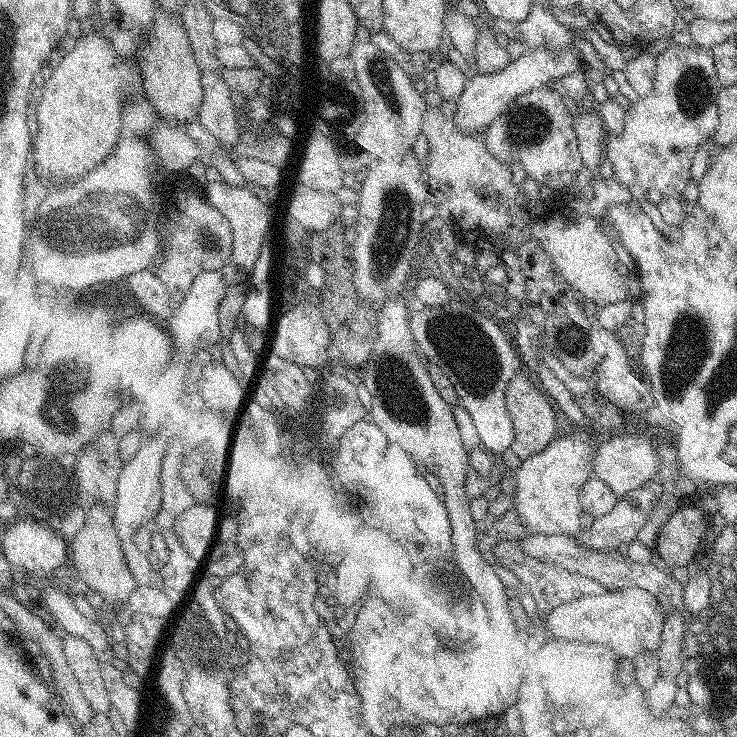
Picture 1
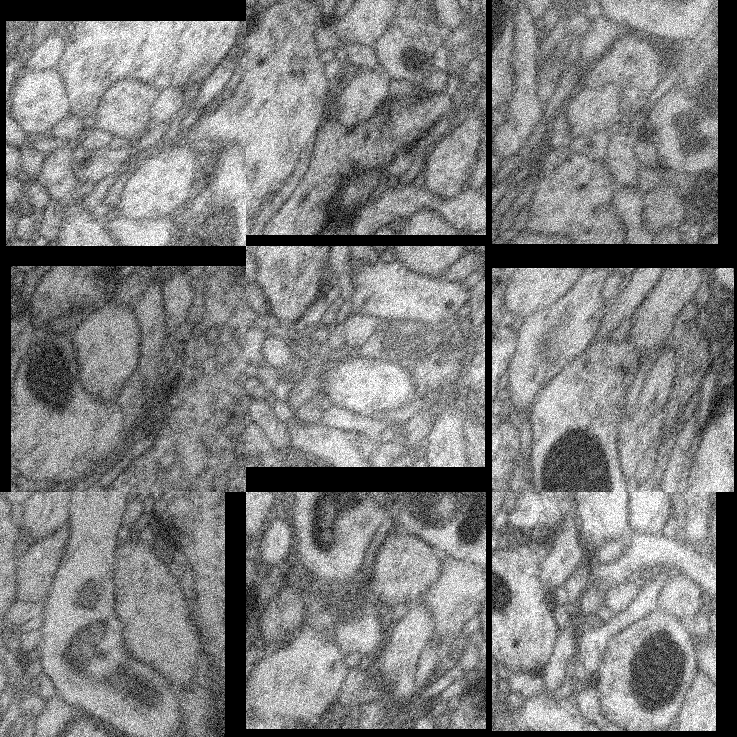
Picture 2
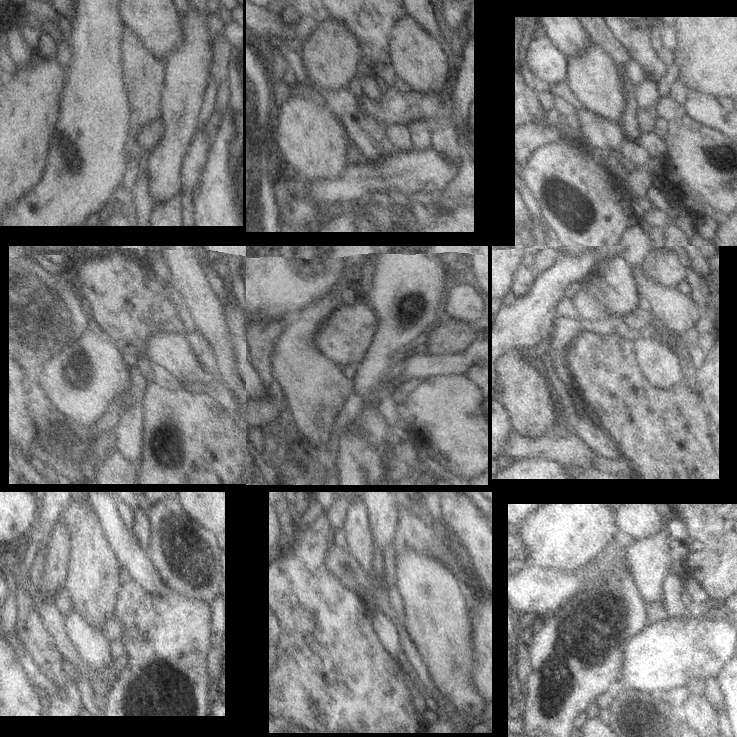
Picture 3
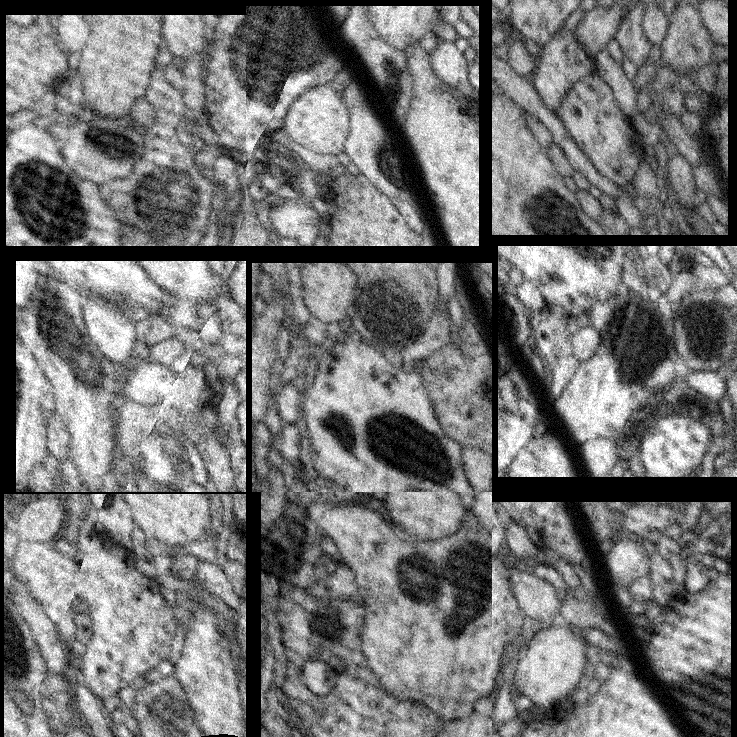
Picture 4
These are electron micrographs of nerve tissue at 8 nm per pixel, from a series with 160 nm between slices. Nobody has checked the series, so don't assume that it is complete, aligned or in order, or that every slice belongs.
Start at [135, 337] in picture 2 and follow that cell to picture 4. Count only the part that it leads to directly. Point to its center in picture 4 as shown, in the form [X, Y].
[425, 507]

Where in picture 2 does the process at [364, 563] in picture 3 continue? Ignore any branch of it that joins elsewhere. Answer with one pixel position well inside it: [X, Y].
[176, 293]

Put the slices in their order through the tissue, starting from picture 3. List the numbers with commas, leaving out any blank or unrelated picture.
3, 2, 1, 4

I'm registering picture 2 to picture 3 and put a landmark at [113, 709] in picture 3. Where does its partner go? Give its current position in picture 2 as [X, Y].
[615, 490]

